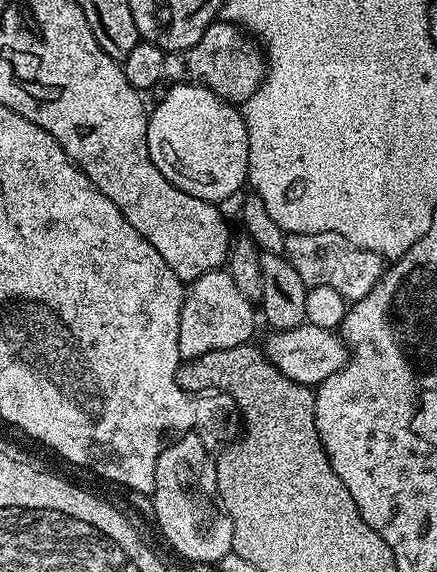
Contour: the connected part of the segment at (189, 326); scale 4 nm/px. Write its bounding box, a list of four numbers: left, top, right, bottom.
[178,269,258,360]

